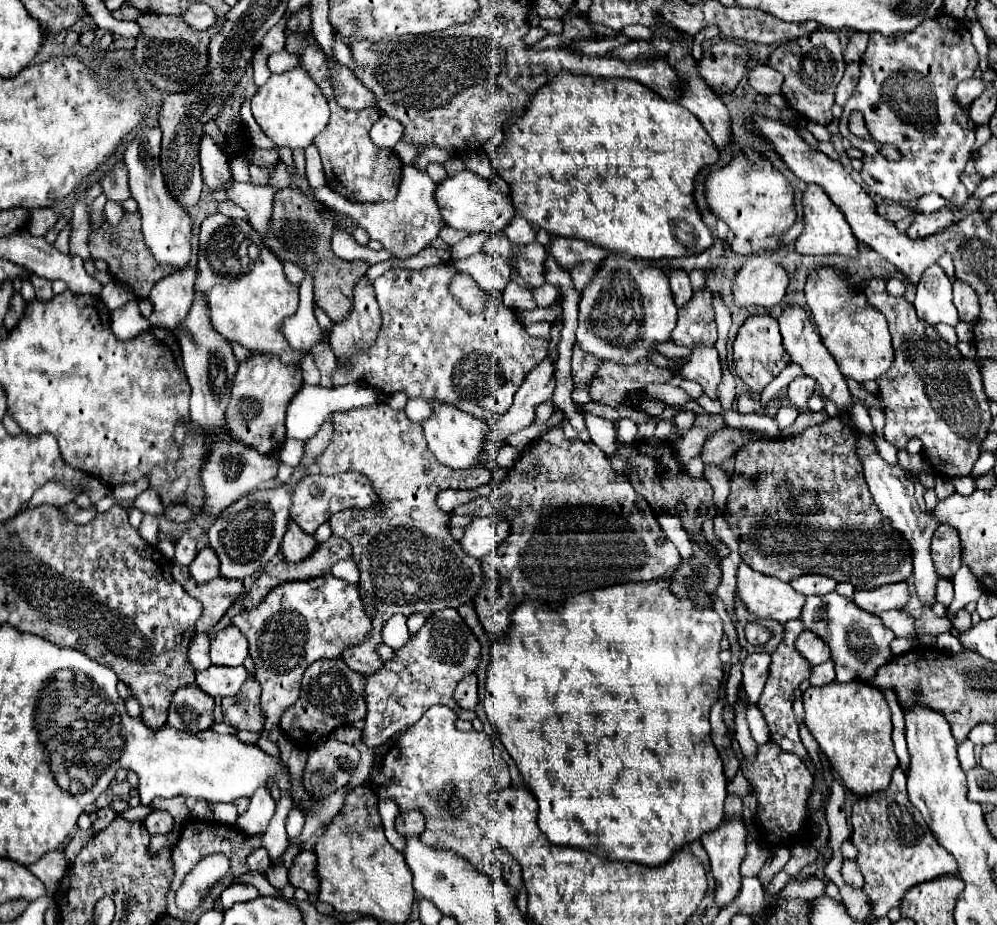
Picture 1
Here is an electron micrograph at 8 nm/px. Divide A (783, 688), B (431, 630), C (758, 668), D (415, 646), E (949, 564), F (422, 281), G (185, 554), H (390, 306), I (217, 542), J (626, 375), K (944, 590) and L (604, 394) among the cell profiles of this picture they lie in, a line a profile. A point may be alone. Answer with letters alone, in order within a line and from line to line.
A
B D
C
E
F H
G
I
J L
K

